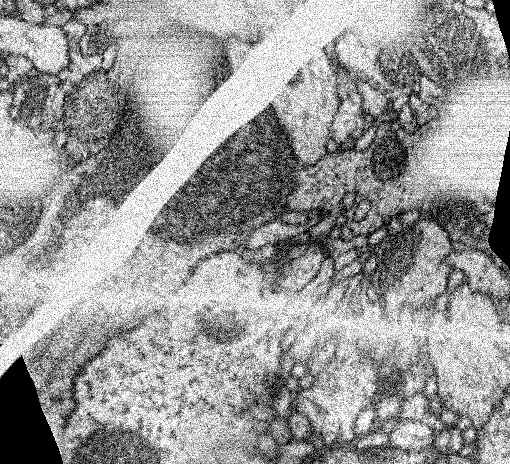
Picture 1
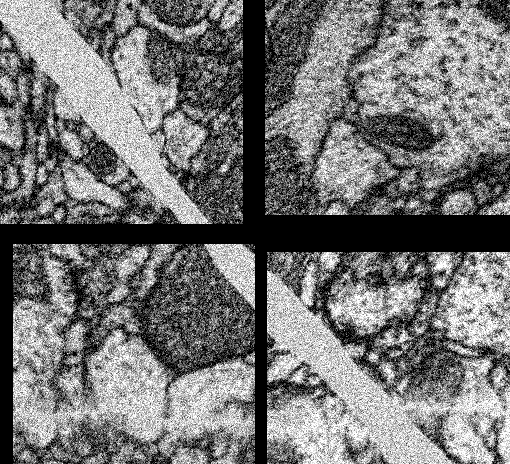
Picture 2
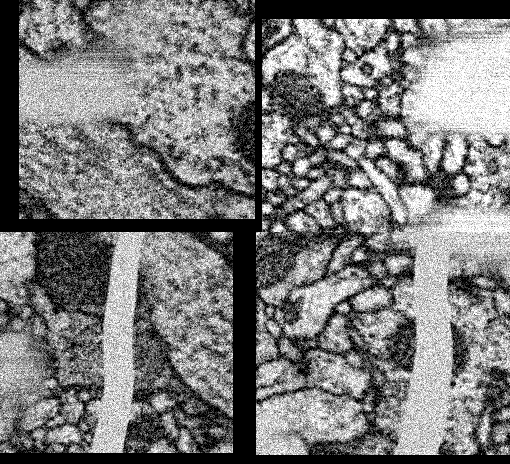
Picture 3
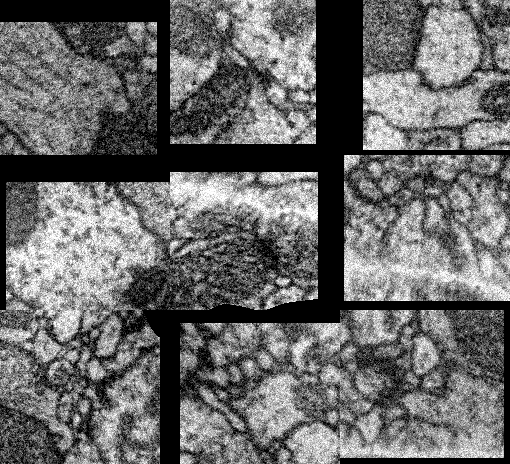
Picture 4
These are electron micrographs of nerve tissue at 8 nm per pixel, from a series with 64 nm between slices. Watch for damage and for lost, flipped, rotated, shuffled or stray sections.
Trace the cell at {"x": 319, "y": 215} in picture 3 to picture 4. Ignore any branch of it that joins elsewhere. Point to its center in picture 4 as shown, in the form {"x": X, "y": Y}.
{"x": 346, "y": 393}

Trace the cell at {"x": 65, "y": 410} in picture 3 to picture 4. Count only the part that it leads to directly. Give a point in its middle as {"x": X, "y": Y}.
{"x": 47, "y": 349}

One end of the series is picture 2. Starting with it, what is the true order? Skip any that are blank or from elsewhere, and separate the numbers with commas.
2, 1, 4, 3

